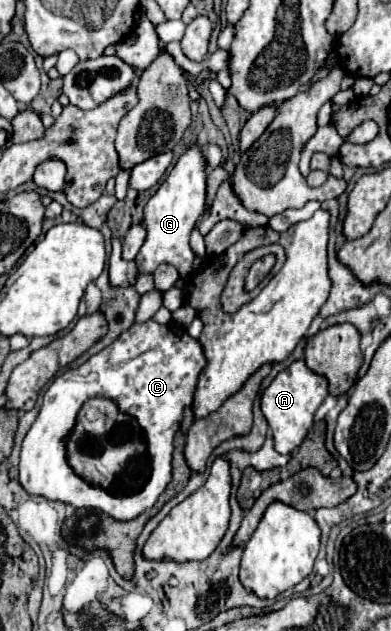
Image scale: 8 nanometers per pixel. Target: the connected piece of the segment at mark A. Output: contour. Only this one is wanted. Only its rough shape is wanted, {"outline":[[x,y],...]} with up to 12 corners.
{"outline":[[302,359],[260,405],[278,453],[300,447],[328,381]]}

